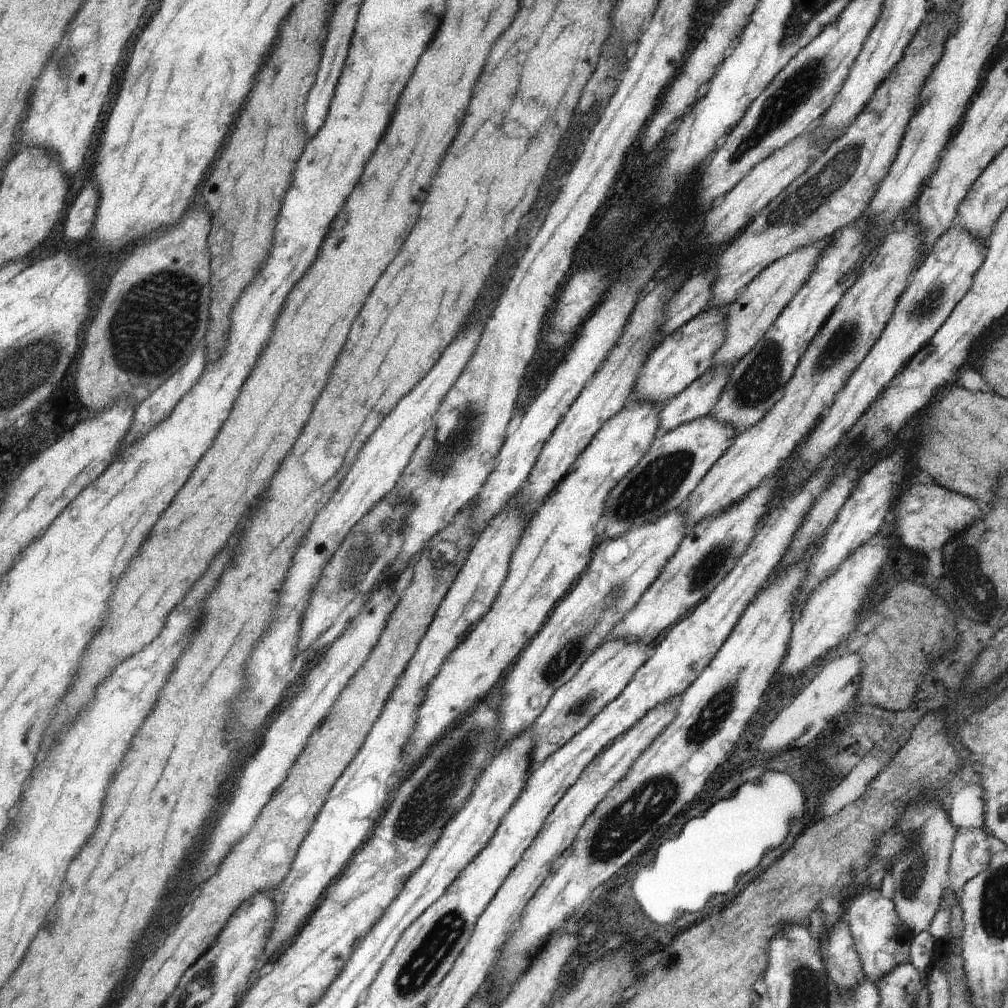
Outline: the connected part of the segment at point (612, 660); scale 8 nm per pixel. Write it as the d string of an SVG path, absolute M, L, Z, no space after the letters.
M607 640L585 661L580 671L561 686L553 695L548 707L530 728L536 747L533 748L533 762L545 762L557 750L571 742L584 728L587 728L611 704L625 692L635 678L636 672L647 662L647 641Z

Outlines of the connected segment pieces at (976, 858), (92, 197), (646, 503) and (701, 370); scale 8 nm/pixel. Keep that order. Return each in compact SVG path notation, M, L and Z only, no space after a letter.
M956 830L949 855L946 889L959 898L963 884L983 872L989 864L987 833L975 830Z
M91 188L81 192L81 196L70 204L69 214L65 216L65 236L69 240L83 240L89 236L93 224L95 224L95 212L99 206L99 190Z
M707 414L693 422L681 424L679 428L666 432L661 438L656 438L644 459L613 488L605 507L607 523L604 526L604 534L608 538L619 538L625 532L633 530L633 527L657 522L667 512L682 508L688 502L689 495L696 490L697 483L708 474L708 471L716 464L716 460L732 446L732 440L736 434L731 424L721 424L715 417Z
M727 305L706 308L697 314L697 318L693 318L685 326L665 337L656 350L651 352L649 360L645 362L641 378L637 380L636 400L663 406L687 390L700 376L703 376L712 366L716 352L725 342L725 323L728 322L727 309Z

